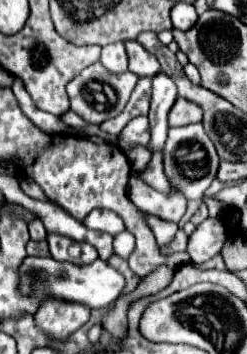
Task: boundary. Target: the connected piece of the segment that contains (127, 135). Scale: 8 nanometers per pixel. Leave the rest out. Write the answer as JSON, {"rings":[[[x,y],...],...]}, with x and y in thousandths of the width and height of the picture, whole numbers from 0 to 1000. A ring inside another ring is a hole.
{"rings":[[[563,328],[530,339],[498,373],[490,373],[490,424],[514,435],[547,412],[595,412],[603,407],[603,339],[587,328]]]}

